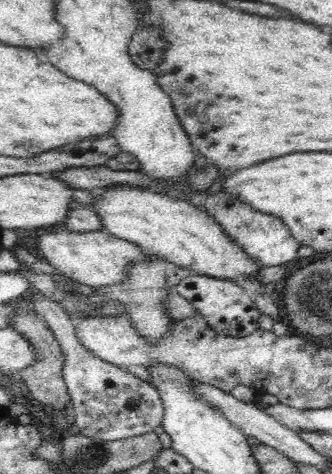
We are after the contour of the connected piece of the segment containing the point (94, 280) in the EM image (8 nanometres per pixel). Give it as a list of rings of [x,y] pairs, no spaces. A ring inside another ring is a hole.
[[[62,226],[52,231],[42,231],[36,241],[36,251],[42,253],[43,261],[50,264],[57,273],[63,273],[78,283],[101,288],[119,284],[128,271],[125,267],[132,262],[145,262],[150,256],[139,245],[120,239],[105,231],[75,232]]]

